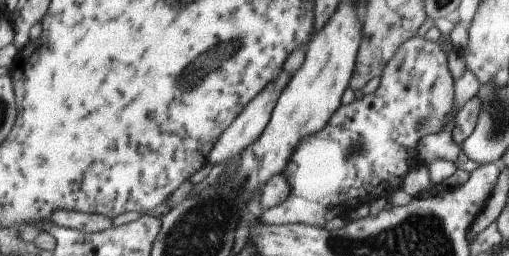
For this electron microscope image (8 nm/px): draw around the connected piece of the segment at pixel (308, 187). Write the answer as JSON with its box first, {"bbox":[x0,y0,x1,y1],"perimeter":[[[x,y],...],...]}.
{"bbox":[259,35,454,228],"perimeter":[[[441,35],[437,41],[426,40],[423,37],[414,36],[413,38],[405,41],[396,50],[393,58],[386,64],[384,71],[380,75],[380,81],[378,89],[375,89],[372,93],[364,94],[362,99],[355,99],[349,104],[341,106],[332,114],[332,117],[328,120],[326,127],[313,133],[312,135],[303,137],[296,149],[292,152],[289,157],[288,163],[283,169],[283,174],[286,176],[288,185],[290,186],[290,193],[288,197],[276,207],[264,210],[259,217],[263,224],[268,225],[278,225],[278,224],[308,224],[314,225],[319,228],[324,228],[327,221],[330,221],[336,216],[348,216],[355,208],[362,204],[369,204],[373,200],[385,197],[391,197],[401,185],[411,169],[417,167],[419,163],[418,160],[418,148],[419,143],[424,136],[430,134],[437,134],[440,130],[445,127],[444,121],[445,116],[450,111],[452,105],[454,105],[454,79],[451,76],[448,64],[447,64],[447,53],[444,51],[444,44],[448,43],[450,40],[449,35]]]}

